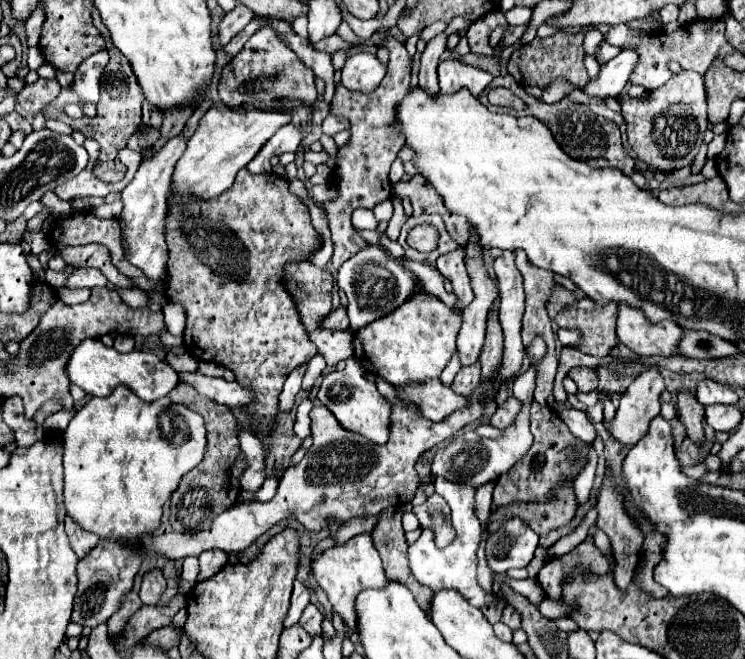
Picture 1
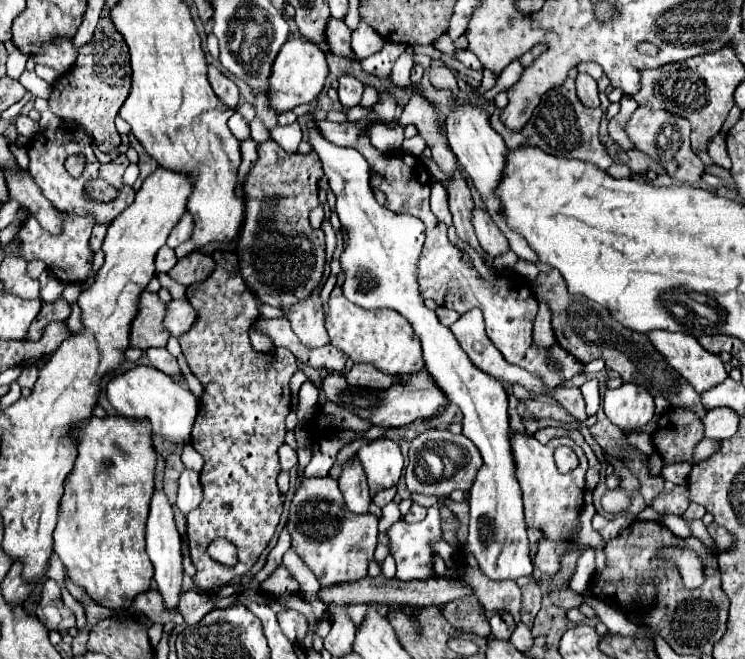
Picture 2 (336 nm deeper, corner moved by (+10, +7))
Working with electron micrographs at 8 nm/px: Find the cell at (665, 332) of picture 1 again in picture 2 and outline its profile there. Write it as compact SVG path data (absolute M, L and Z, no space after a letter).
M651 331L649 339L653 339L653 345L663 353L667 363L683 375L697 393L705 393L727 379L721 357L705 351L695 337L685 333Z

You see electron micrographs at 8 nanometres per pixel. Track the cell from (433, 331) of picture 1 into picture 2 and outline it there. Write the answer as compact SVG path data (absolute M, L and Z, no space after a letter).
M337 285L331 291L329 309L327 309L327 317L325 317L325 329L329 333L331 345L341 349L345 355L349 355L349 359L353 359L353 363L371 363L373 367L377 367L381 373L387 373L387 375L409 375L409 373L417 373L423 369L421 341L419 341L417 333L413 331L413 327L409 325L409 321L393 309L361 309L361 307L357 307L343 295L341 285Z

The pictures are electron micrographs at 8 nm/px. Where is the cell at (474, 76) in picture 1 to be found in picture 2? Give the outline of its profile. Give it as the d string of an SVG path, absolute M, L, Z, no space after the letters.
M453 105L451 115L447 117L447 137L449 137L449 145L459 161L459 165L465 169L465 173L471 177L475 189L479 191L489 215L493 217L493 221L497 223L497 227L501 229L501 233L507 237L511 251L517 253L517 257L527 259L531 263L537 263L537 253L533 249L529 249L529 243L525 241L523 235L515 233L503 217L503 205L501 199L495 195L497 185L501 183L503 171L505 171L505 163L507 163L507 155L509 155L509 147L505 145L505 141L501 139L501 135L497 135L493 131L493 127L489 125L489 117L487 113L483 113L479 107L471 107L471 105Z

